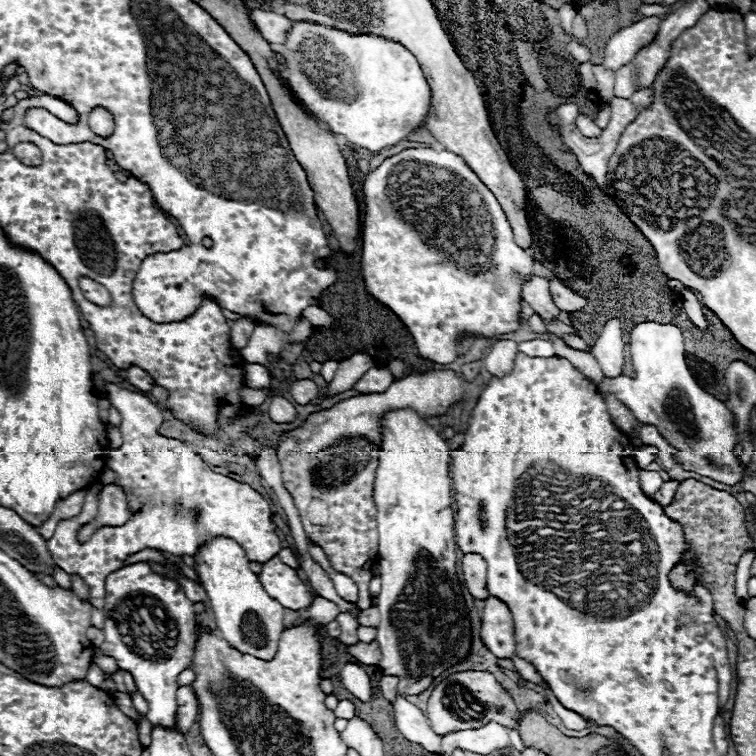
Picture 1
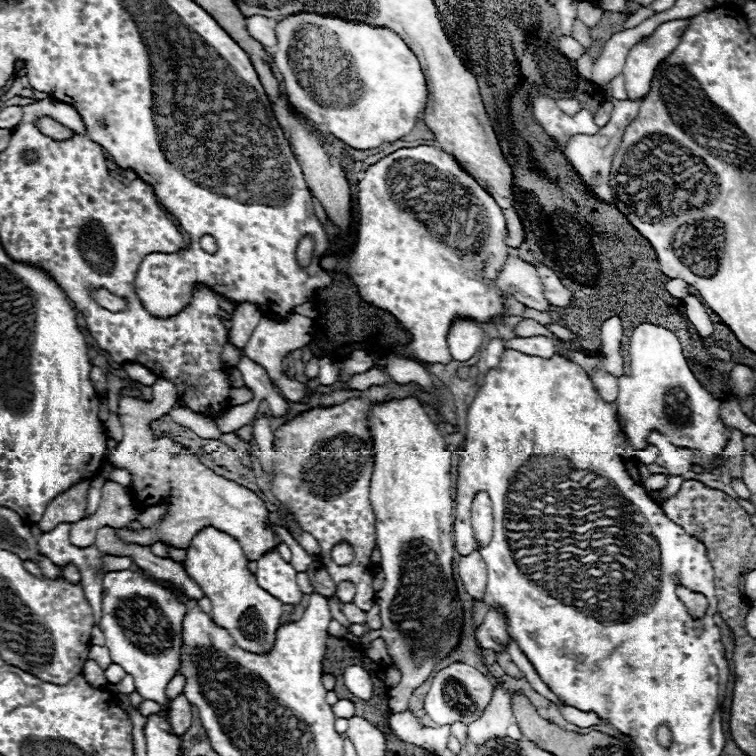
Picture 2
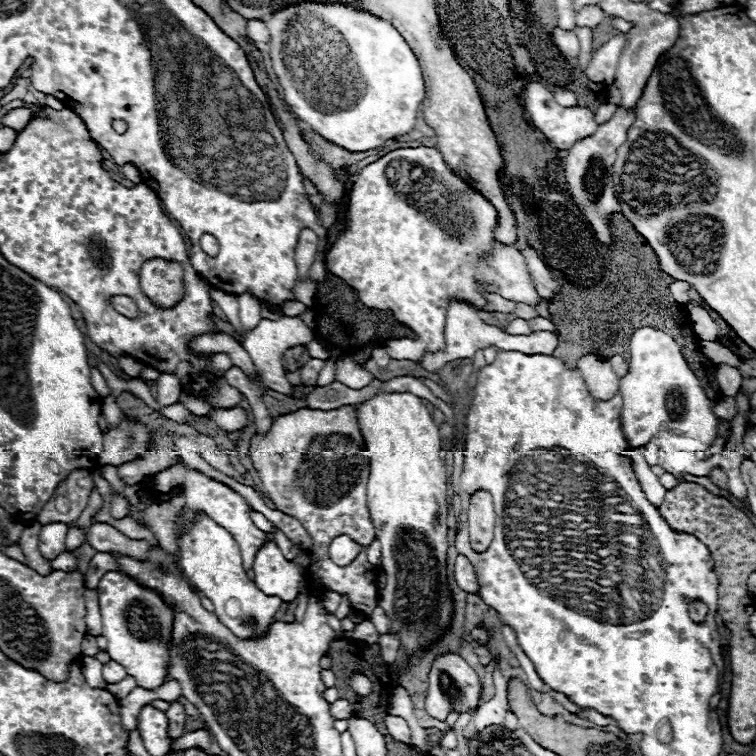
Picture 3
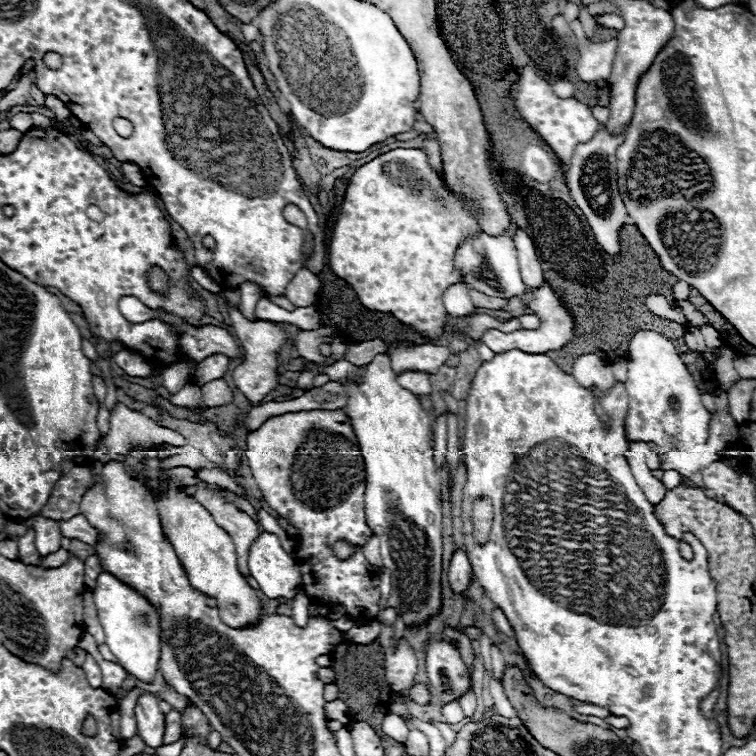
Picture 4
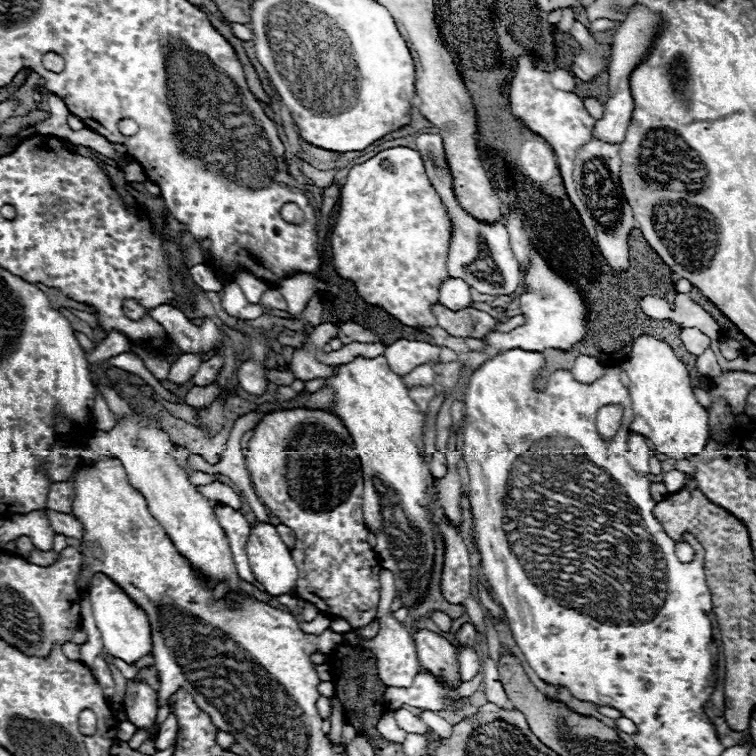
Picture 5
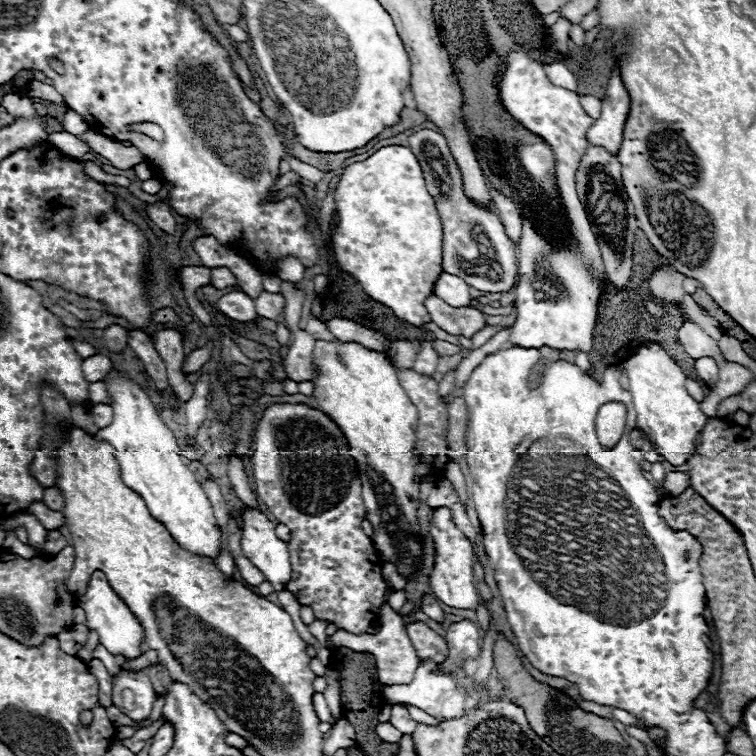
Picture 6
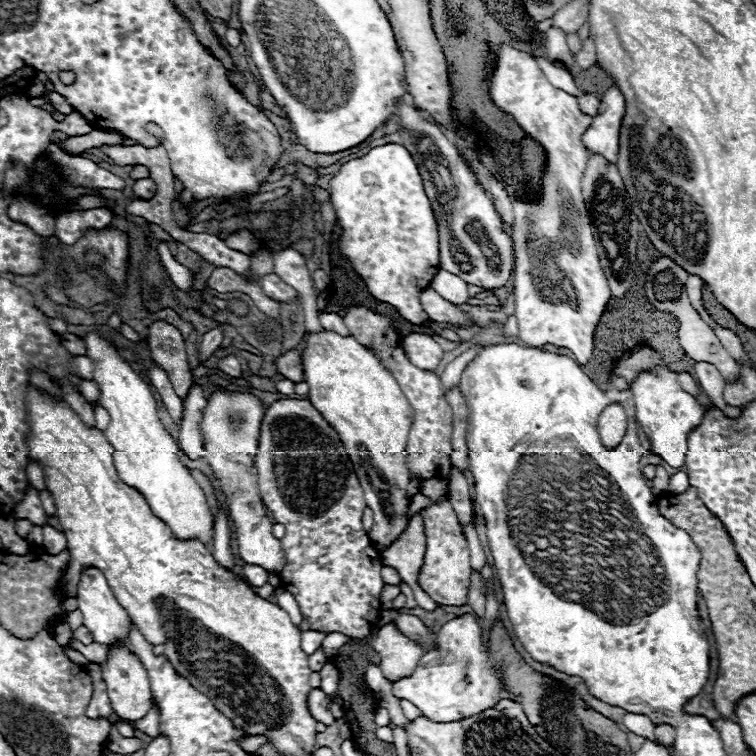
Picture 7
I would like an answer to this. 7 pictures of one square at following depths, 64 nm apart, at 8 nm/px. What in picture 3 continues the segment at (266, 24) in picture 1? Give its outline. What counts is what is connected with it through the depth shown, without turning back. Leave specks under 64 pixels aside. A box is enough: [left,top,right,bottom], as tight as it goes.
[246,20,270,42]

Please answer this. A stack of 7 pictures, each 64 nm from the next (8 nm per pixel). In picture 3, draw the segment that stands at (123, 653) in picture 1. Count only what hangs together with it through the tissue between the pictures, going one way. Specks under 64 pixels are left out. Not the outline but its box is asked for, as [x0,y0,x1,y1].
[98,572,172,690]

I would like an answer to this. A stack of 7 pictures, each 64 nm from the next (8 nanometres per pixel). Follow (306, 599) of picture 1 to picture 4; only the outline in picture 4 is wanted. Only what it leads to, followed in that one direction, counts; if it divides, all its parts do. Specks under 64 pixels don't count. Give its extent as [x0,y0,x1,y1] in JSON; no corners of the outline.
[248,530,300,598]

